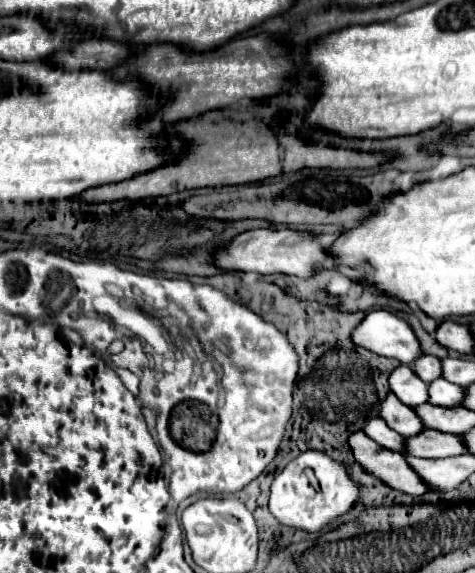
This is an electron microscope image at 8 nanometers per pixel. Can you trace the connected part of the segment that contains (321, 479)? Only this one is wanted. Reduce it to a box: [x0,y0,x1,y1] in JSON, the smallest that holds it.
[269,450,361,532]

